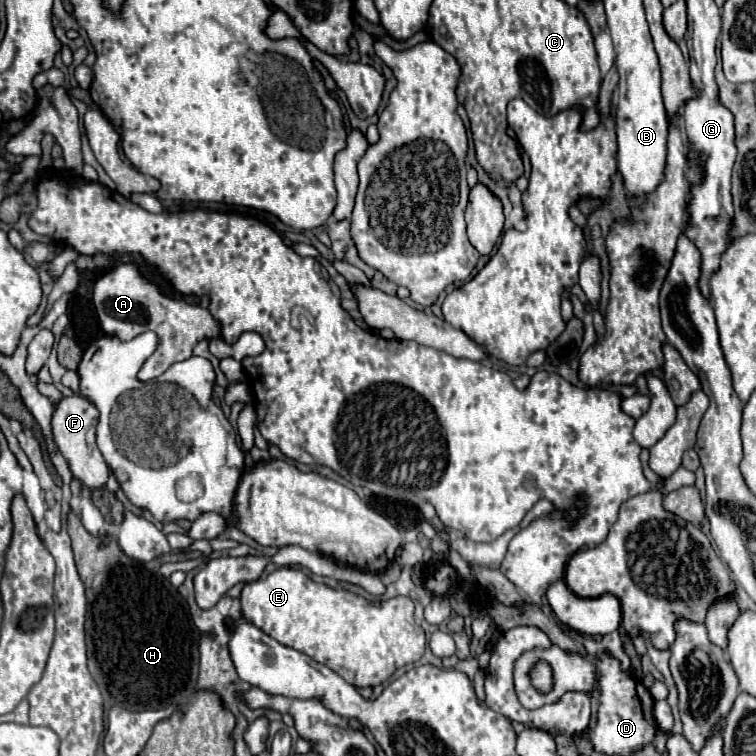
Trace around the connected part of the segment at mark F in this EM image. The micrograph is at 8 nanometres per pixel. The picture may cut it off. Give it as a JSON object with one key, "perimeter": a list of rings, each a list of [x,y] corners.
{"perimeter":[[[79,395],[63,397],[55,405],[55,413],[53,413],[53,437],[55,437],[55,443],[57,443],[59,451],[63,453],[63,457],[69,461],[69,467],[71,467],[73,475],[79,481],[83,481],[89,489],[103,487],[107,483],[107,475],[109,475],[109,467],[107,467],[107,463],[105,463],[101,451],[97,449],[97,443],[95,443],[97,421],[99,421],[99,411],[85,397],[79,397]]]}

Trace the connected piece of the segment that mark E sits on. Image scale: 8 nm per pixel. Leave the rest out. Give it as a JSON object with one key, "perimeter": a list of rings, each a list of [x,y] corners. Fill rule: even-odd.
{"perimeter":[[[279,567],[265,579],[247,583],[241,591],[239,601],[245,621],[259,627],[279,643],[303,651],[317,663],[329,665],[331,671],[355,687],[373,687],[385,683],[397,669],[419,661],[425,653],[425,633],[415,623],[415,605],[409,597],[403,595],[385,601],[385,605],[373,605],[371,601],[347,589],[333,589],[325,583],[315,583],[299,569]]]}

